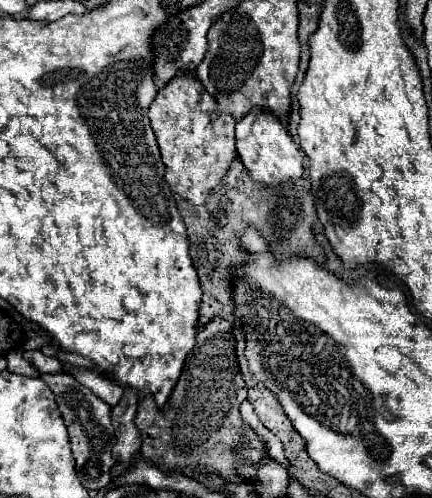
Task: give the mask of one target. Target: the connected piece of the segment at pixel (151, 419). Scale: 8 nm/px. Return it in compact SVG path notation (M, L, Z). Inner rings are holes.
M215 316L209 320L199 332L197 332L197 344L195 348L187 354L183 372L179 376L179 382L175 384L169 400L165 402L163 408L159 408L153 400L151 394L147 394L137 408L135 424L143 434L143 446L141 446L141 456L153 464L157 464L165 472L173 472L175 468L181 466L203 466L209 472L219 472L227 482L241 482L237 476L237 466L243 460L259 460L263 458L263 442L259 442L257 434L243 426L241 414L239 414L239 404L247 398L247 384L241 376L237 354L235 354L235 336L233 336L233 322ZM247 436L251 440L249 448L243 448L239 454L233 452L235 444L239 438Z

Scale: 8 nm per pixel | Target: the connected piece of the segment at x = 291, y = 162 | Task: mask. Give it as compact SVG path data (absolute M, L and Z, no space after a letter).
M251 110L243 120L237 122L237 152L251 174L251 178L265 186L279 186L279 184L295 184L295 180L301 180L303 176L303 152L293 144L289 132L283 128L283 124L265 110Z

